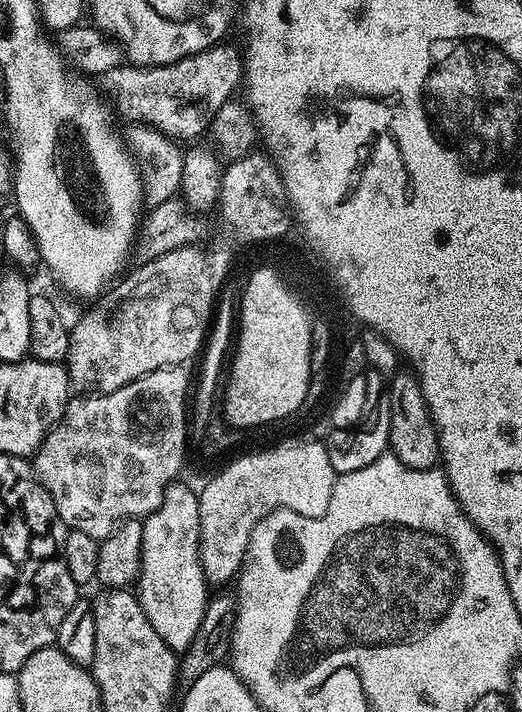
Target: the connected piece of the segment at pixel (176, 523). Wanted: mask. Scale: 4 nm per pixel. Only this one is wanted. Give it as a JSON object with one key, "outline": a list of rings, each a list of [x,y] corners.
{"outline":[[[180,483],[169,484],[160,505],[149,516],[143,517],[138,577],[140,605],[146,618],[150,618],[150,626],[158,630],[158,638],[162,638],[162,642],[166,642],[177,654],[182,653],[190,646],[190,642],[193,642],[210,599],[210,585],[204,579],[204,567],[200,562],[200,497],[195,487],[187,488]]]}

